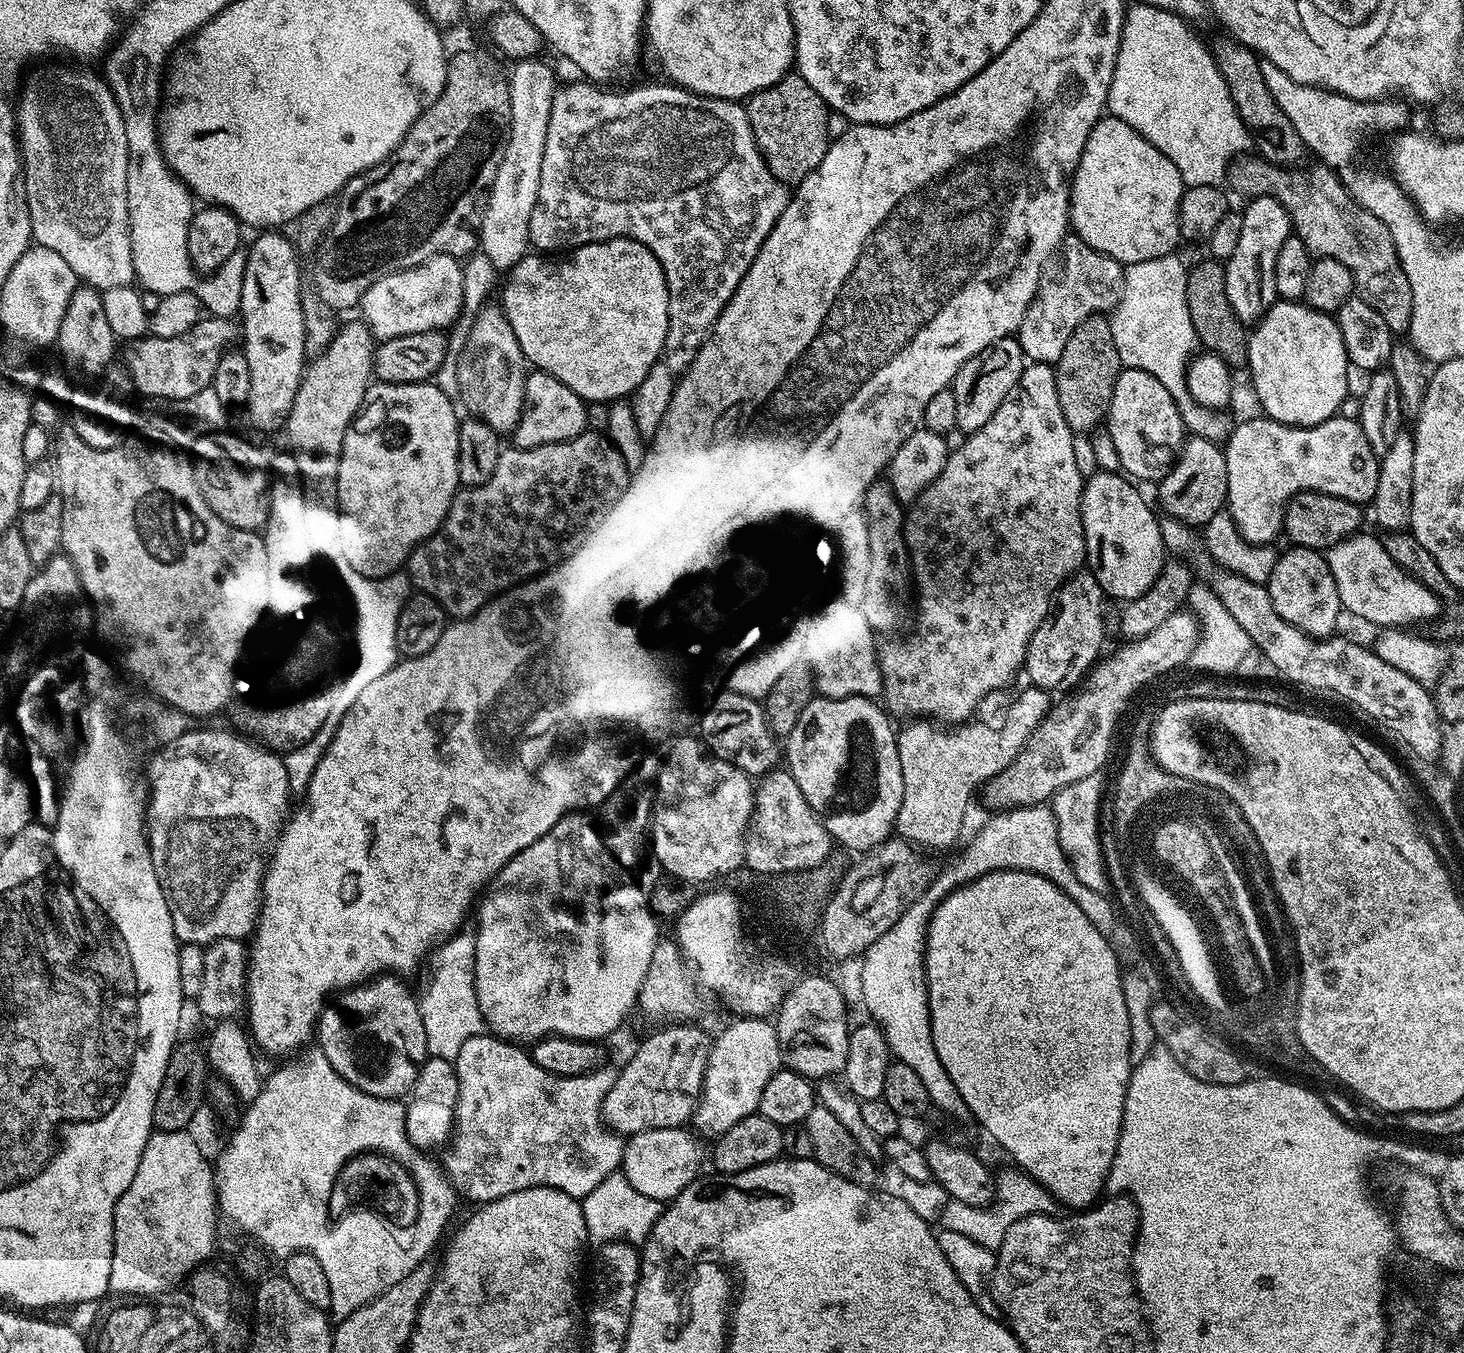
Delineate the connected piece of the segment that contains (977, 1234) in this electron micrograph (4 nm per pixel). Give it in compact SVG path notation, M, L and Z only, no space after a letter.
M1014 1168L1009 1169L998 1172L995 1177L996 1199L993 1204L985 1208L966 1207L962 1203L950 1200L940 1215L939 1227L942 1230L957 1231L958 1234L963 1234L966 1238L978 1242L980 1246L997 1251L1004 1241L1006 1231L1014 1222L1028 1216L1051 1215L1056 1207L1053 1197L1031 1176Z

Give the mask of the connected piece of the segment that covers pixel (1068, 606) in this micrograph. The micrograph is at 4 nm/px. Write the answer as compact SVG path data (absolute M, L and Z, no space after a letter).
M1081 570L1065 580L1056 593L1048 619L1038 626L1024 659L1023 671L1026 676L1028 672L1032 679L1029 681L1035 687L1049 694L1057 694L1063 688L1075 689L1092 672L1102 656L1100 647L1104 644L1104 603L1104 591L1092 571Z

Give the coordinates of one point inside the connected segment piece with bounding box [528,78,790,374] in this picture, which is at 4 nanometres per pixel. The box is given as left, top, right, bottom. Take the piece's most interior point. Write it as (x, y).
(681, 173)

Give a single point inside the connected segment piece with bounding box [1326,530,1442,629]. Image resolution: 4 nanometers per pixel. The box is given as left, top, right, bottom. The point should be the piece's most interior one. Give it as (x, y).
(1370, 584)

